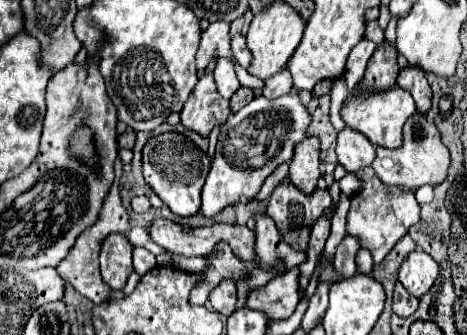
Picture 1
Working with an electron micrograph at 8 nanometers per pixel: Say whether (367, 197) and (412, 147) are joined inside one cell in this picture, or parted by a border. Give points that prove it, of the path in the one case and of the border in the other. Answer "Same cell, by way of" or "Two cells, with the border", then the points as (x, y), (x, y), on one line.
Two cells, with the border (372, 166), (372, 170), (375, 172), (376, 178), (379, 178), (380, 182), (384, 183), (384, 186), (399, 187), (399, 189), (404, 192), (415, 192)

